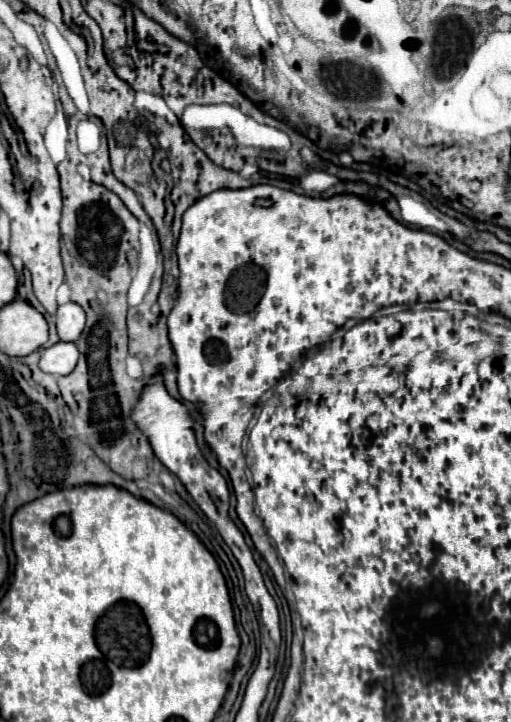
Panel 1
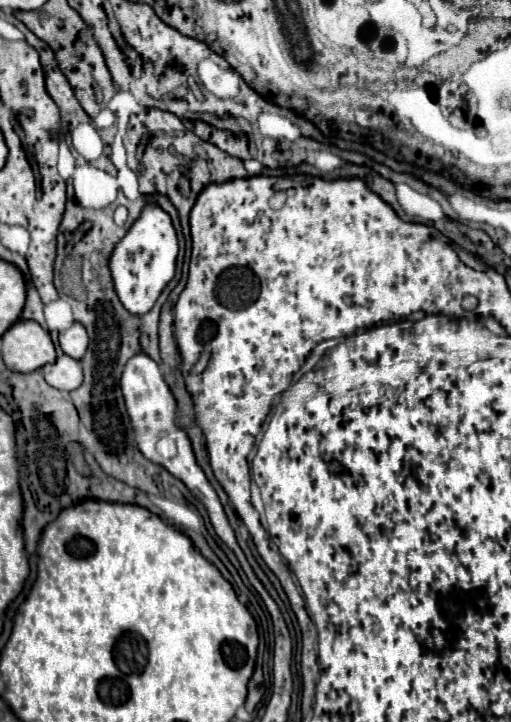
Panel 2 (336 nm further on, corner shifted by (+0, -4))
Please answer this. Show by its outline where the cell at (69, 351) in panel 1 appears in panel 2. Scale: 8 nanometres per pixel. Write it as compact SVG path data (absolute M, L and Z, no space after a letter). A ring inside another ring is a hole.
M62 354L56 358L56 362L42 366L42 374L46 382L56 388L70 392L82 384L82 368L78 360L72 360L70 356Z

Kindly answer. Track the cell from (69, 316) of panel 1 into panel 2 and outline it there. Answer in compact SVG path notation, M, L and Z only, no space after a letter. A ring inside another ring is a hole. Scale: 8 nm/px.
M74 322L68 330L60 332L58 342L60 342L60 348L64 350L64 354L80 360L86 352L86 346L88 346L88 334L84 332L82 324Z

